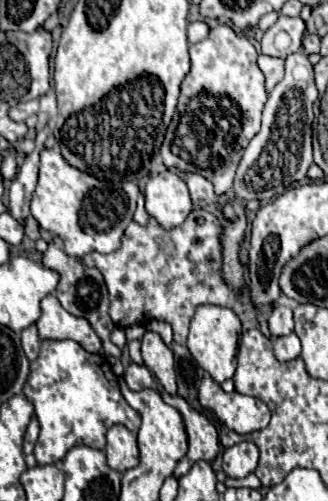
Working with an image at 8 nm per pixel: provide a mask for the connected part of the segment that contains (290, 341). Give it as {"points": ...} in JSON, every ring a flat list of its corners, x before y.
{"points":[[296,333,274,339,274,355,278,361,292,361,300,355,300,351,302,351,302,345]]}

